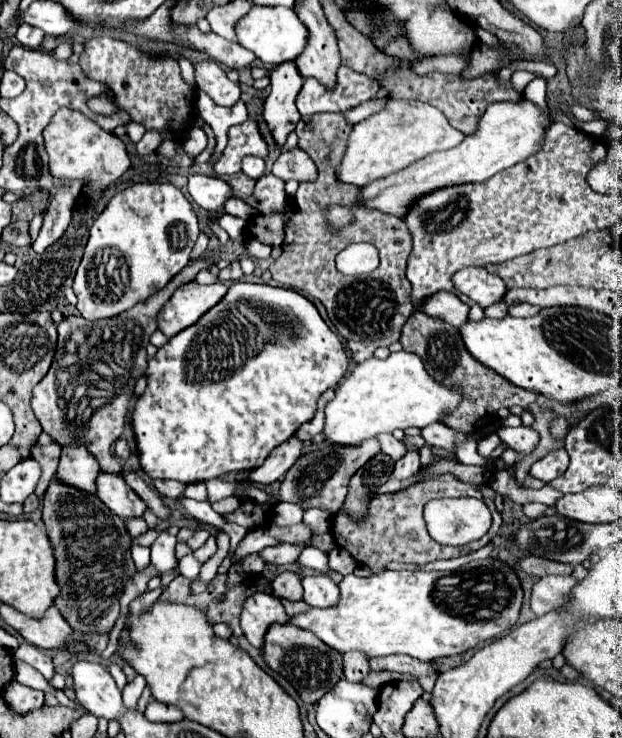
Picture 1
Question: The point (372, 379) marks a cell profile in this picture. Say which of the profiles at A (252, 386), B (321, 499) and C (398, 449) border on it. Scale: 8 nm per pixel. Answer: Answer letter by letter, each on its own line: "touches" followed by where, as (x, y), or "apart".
A: touches (344, 376)
B: touches (352, 445)
C: touches (383, 432)

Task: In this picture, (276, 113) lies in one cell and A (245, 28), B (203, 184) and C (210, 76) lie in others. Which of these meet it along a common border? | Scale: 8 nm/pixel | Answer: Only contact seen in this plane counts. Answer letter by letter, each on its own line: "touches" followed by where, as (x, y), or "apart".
A: touches (283, 62)
B: apart
C: apart

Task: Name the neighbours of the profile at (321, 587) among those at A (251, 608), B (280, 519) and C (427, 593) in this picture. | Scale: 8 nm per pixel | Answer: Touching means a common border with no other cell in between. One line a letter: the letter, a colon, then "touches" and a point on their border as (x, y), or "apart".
A: apart
B: apart
C: touches (334, 604)

